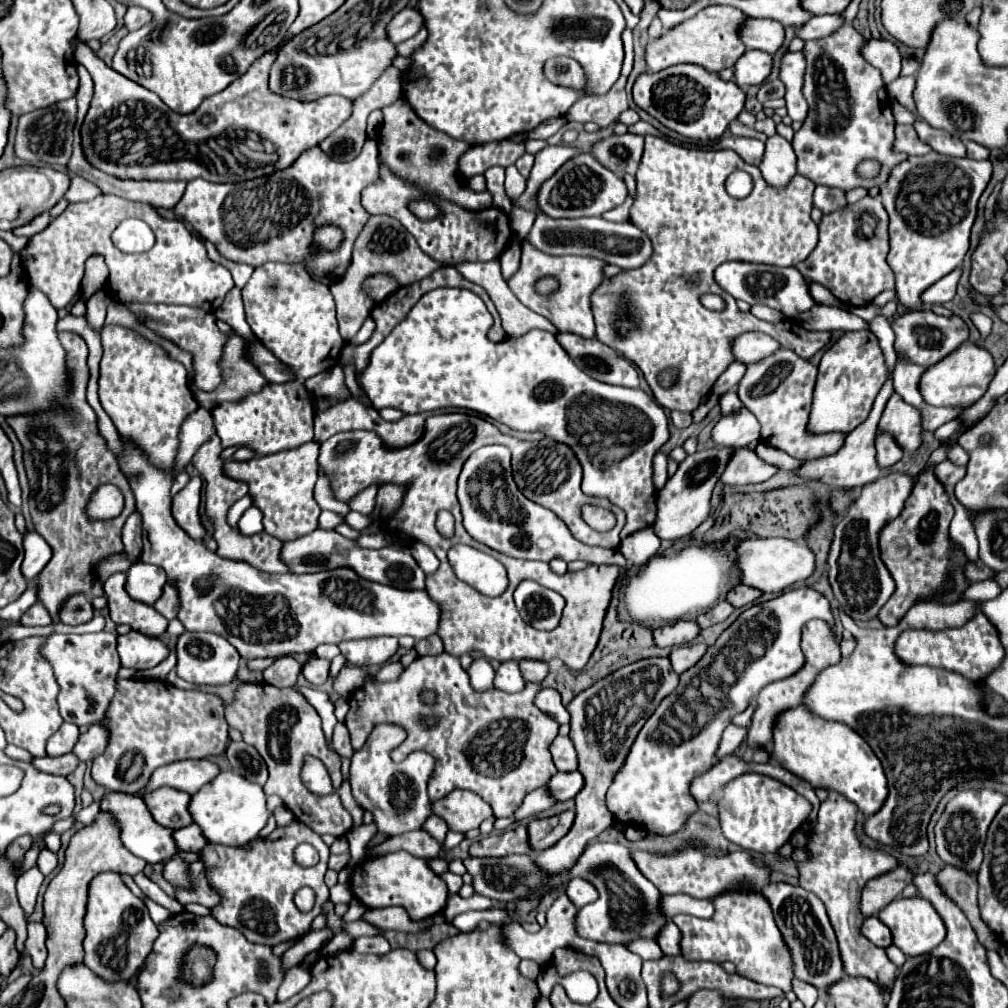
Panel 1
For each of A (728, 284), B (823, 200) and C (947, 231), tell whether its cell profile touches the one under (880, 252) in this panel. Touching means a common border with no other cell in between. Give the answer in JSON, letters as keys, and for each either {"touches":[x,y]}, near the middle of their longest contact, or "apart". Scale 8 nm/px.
{"A":{"touches":[802,274]},"B":{"touches":[835,209]},"C":{"touches":[889,240]}}

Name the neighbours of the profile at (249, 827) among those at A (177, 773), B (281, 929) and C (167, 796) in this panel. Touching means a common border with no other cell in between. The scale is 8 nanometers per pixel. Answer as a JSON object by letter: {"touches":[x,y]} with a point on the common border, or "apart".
{"A":{"touches":[207,783]},"B":{"touches":[232,846]},"C":{"touches":[188,809]}}

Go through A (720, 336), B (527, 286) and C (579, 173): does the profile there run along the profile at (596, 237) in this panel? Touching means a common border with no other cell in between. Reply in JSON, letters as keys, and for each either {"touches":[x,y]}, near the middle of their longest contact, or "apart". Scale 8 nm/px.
{"A":{"touches":[651,246]},"B":{"touches":[563,255]},"C":{"touches":[567,218]}}

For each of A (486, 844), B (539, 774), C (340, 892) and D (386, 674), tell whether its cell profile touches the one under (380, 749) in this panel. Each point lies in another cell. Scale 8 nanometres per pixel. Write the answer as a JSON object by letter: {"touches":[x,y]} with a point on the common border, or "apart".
{"A":"apart","B":{"touches":[395,747]},"C":"apart","D":"apart"}

